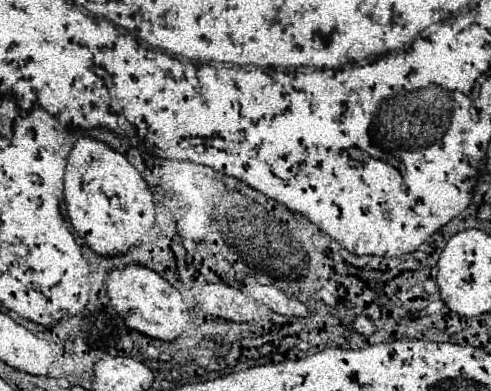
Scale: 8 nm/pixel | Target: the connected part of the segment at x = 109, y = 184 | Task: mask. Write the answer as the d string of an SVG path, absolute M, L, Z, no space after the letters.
M83 137L75 143L73 151L69 153L67 169L65 169L65 201L73 229L77 235L99 255L111 257L129 251L131 247L139 245L141 235L153 227L155 223L155 197L145 183L145 179L137 173L137 169L117 151L113 151L107 143Z

